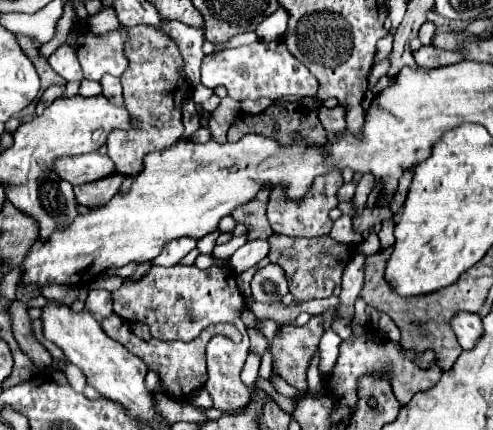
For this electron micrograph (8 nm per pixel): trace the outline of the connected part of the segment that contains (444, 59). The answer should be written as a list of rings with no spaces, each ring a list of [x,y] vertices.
[[[420,46],[420,50],[414,52],[414,58],[416,58],[416,64],[426,66],[426,68],[436,68],[436,66],[460,62],[460,54],[450,52],[450,50],[440,50],[434,46]]]

